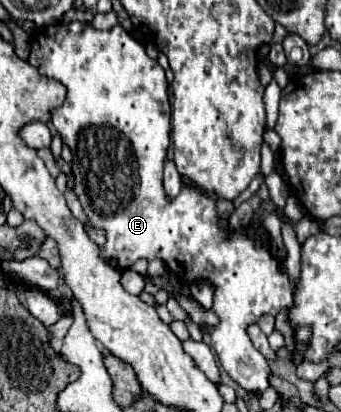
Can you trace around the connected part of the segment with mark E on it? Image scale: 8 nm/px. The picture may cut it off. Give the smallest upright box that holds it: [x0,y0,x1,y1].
[27,22,293,394]

